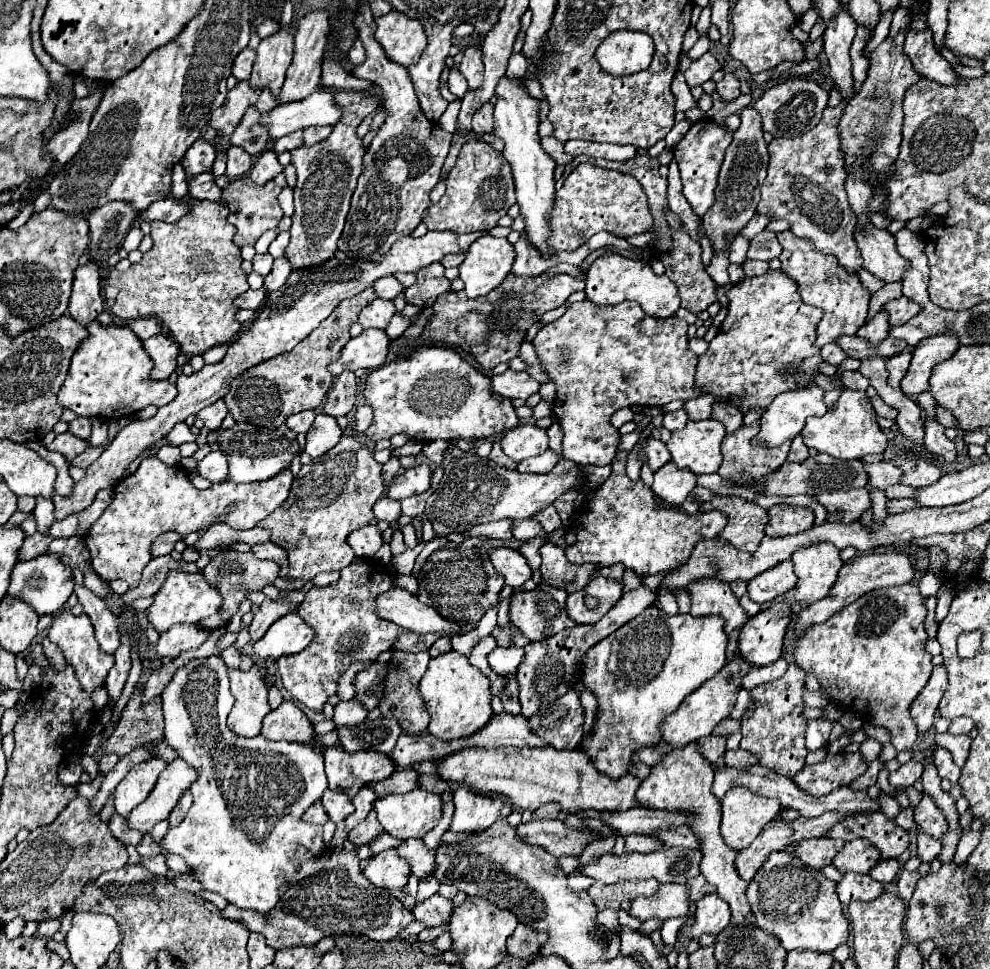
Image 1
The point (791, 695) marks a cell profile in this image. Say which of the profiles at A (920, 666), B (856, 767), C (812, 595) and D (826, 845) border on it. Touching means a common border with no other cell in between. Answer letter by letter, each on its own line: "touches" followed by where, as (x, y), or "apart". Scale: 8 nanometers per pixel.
A: touches (799, 666)
B: touches (798, 772)
C: apart
D: apart

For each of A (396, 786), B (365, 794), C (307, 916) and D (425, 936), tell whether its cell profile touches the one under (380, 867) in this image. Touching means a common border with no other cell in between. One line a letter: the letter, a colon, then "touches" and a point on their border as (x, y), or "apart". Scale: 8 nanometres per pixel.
A: apart
B: apart
C: touches (370, 882)
D: apart

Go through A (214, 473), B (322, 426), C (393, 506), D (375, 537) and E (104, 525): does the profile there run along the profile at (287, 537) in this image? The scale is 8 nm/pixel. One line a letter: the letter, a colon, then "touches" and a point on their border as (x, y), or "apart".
A: apart
B: touches (329, 450)
C: touches (373, 505)
D: touches (347, 537)
E: touches (279, 505)

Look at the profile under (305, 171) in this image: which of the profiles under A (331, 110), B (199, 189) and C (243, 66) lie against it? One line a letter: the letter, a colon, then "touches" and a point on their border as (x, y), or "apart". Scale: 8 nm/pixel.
A: touches (340, 107)
B: apart
C: apart

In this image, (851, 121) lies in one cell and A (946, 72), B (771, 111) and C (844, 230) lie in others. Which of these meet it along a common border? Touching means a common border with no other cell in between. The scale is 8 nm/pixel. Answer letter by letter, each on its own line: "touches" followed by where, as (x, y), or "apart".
A: touches (909, 56)
B: apart
C: touches (839, 138)

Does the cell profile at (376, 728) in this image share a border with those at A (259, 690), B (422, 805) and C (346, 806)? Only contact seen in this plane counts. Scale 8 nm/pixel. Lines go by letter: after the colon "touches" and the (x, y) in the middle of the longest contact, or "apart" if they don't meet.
A: apart
B: apart
C: apart

